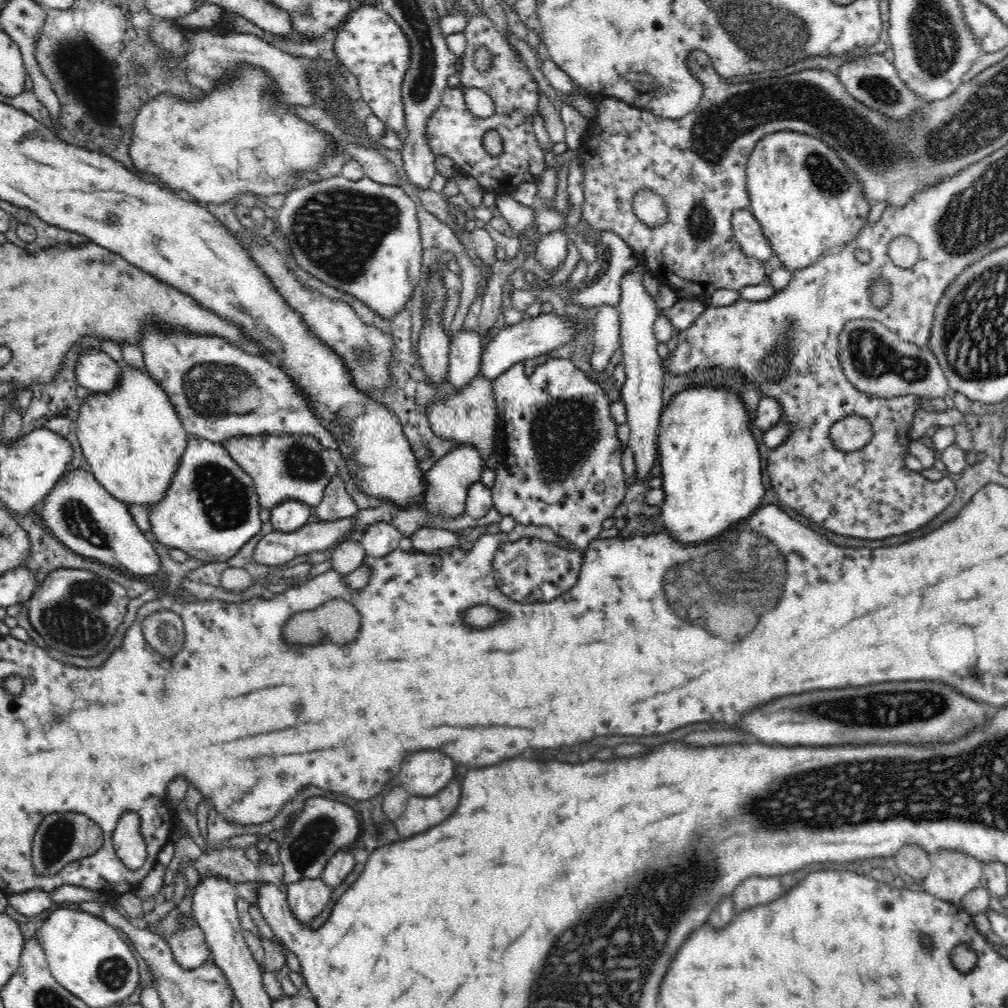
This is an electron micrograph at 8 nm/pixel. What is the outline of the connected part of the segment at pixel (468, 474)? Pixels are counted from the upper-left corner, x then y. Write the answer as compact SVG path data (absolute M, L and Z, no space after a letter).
M459 445L443 456L436 464L425 472L427 489L425 492L425 511L430 516L449 516L453 518L465 512L468 486L480 480L480 472L485 466L485 461L480 457L480 451L472 445Z

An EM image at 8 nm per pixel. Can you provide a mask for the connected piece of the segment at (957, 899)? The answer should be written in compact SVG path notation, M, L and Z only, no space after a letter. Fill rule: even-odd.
M936 850L929 858L931 867L923 878L923 887L940 900L960 904L962 896L974 890L982 880L982 865L970 854Z

